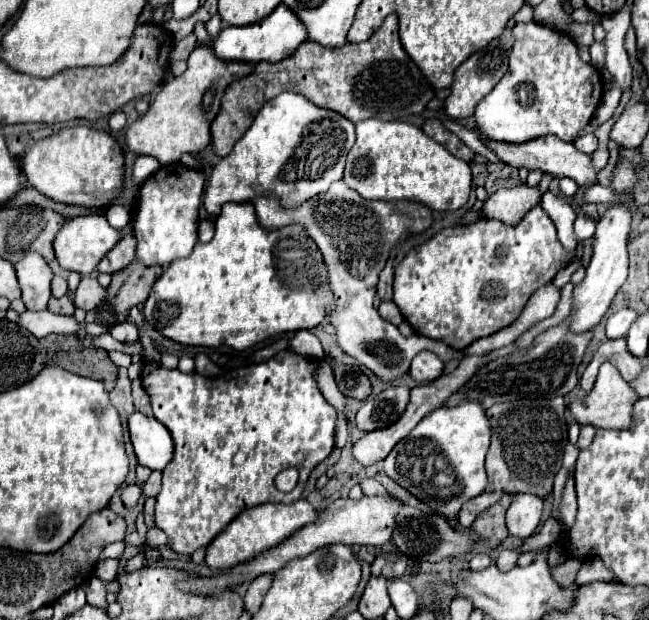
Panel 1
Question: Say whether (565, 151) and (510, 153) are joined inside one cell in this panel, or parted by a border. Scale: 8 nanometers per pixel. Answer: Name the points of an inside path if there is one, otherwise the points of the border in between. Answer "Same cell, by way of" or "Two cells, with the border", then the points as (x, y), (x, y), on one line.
Same cell, by way of (536, 150)

